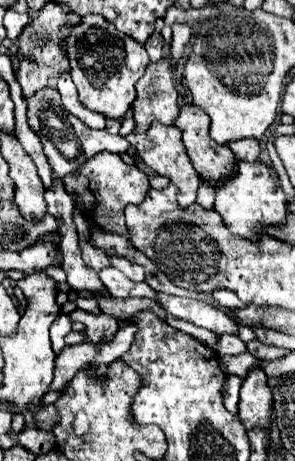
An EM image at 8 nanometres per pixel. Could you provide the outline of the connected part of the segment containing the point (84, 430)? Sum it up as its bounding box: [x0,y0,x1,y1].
[72,414,88,436]

